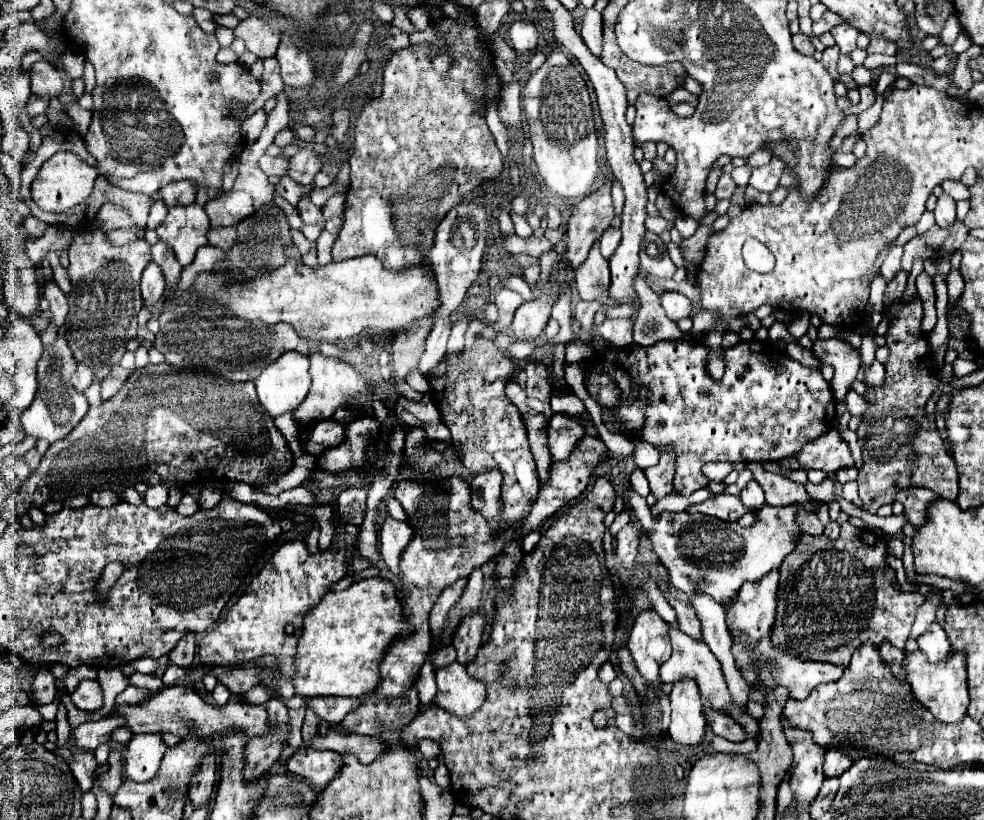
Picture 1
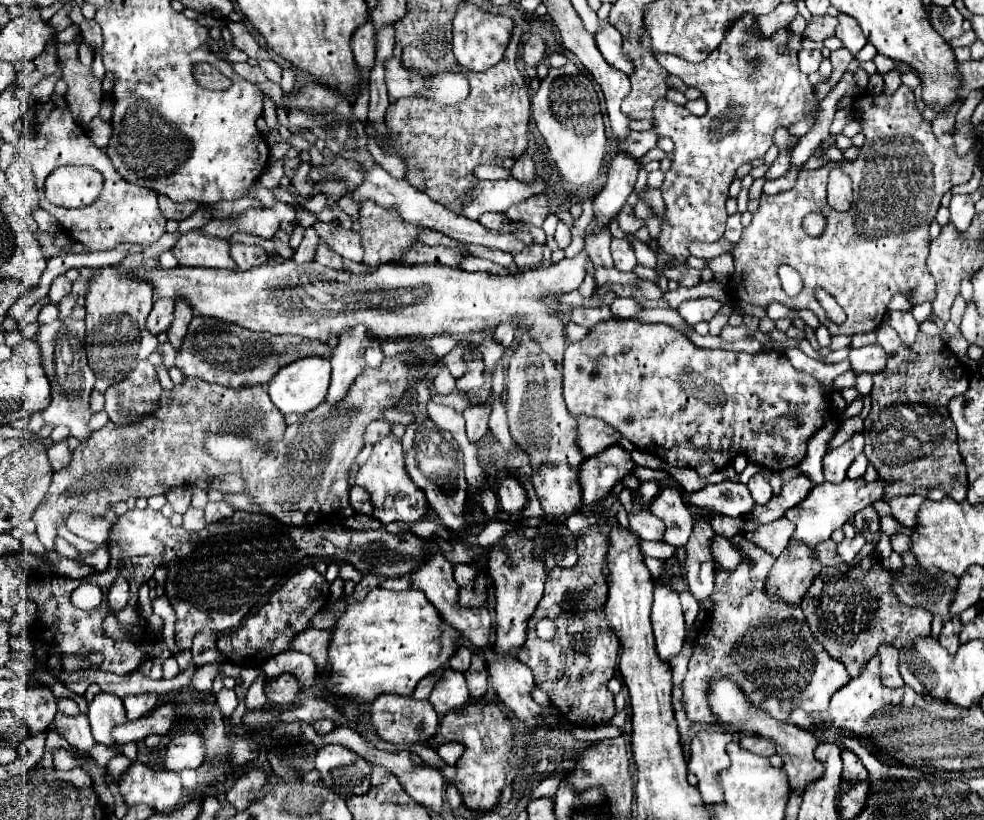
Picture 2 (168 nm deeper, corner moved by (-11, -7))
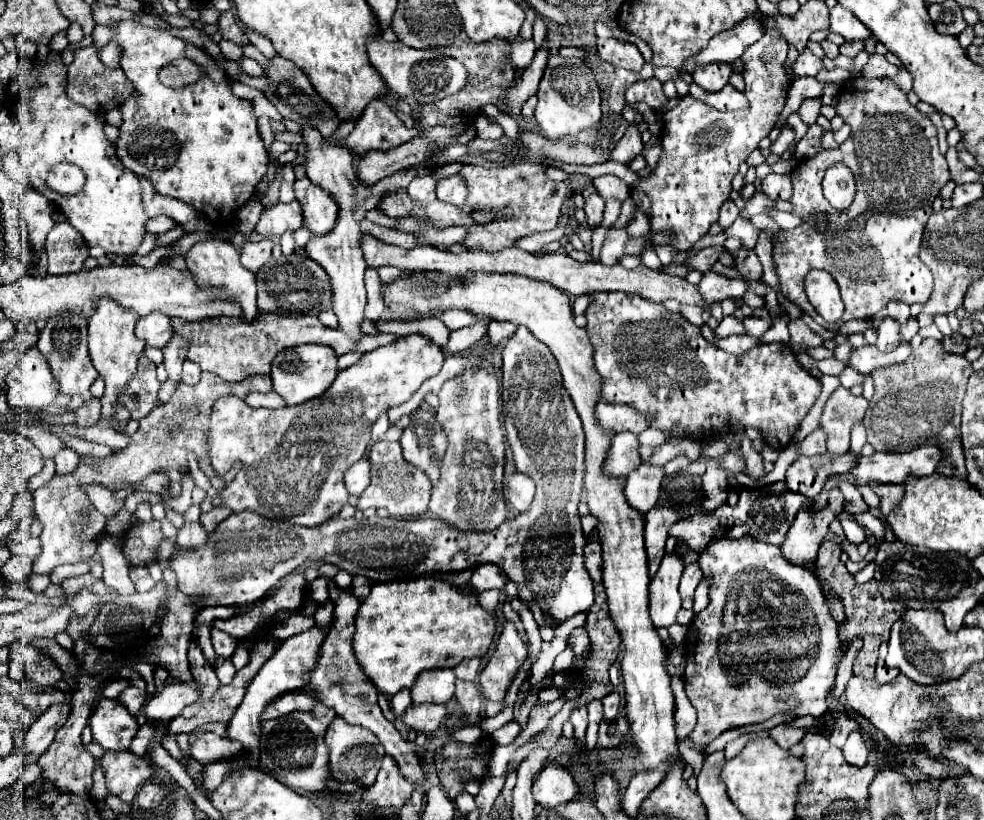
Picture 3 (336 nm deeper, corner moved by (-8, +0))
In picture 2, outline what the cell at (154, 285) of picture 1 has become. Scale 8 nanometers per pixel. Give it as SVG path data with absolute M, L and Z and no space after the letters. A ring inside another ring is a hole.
M155 300L153 310L147 318L147 332L151 332L153 336L159 336L159 334L169 330L171 322L173 322L173 304L171 304L171 300Z

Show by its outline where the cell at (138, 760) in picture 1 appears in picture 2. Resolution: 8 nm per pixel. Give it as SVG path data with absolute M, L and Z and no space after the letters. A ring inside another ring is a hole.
M177 734L169 741L163 751L164 770L181 772L185 768L199 768L205 762L205 744L201 734Z

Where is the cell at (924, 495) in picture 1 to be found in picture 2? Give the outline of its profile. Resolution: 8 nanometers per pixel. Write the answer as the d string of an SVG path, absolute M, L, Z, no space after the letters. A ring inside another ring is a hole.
M899 496L889 502L893 518L897 518L903 526L913 528L915 526L915 516L919 512L919 506L923 502L923 496Z

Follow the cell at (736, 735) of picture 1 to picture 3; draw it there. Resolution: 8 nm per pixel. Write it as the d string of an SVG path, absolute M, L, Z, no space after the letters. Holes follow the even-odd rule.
M778 725L772 729L772 739L784 747L784 749L790 749L792 745L796 745L800 739L802 739L802 729L794 729L790 725Z

